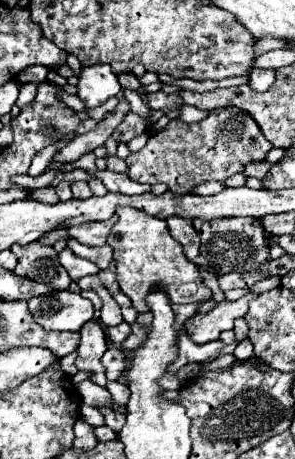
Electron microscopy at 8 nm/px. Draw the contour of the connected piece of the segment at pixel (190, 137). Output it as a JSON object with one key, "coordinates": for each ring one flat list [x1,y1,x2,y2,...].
{"coordinates":[[238,107,214,109,200,123,170,121,164,131,152,133,142,151,128,155,126,175,138,183,166,183,172,193,182,195,206,181,226,181,250,161,262,161,270,149,272,143,246,111]]}

